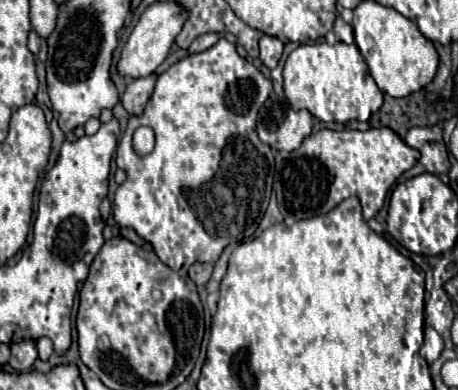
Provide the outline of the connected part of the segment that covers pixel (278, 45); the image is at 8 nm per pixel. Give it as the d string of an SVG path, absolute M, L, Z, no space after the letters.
M263 35L261 41L259 41L259 47L261 47L261 61L263 61L263 65L273 69L279 63L279 59L281 59L283 43L277 37Z

